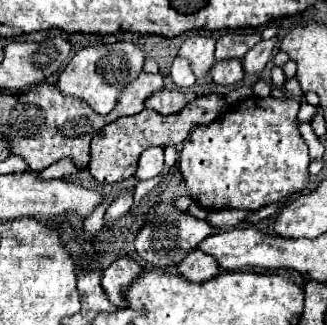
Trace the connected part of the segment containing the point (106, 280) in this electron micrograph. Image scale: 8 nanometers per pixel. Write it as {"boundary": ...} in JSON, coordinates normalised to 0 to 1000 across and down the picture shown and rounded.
{"boundary":[[[385,791],[355,797],[330,828],[318,828],[312,883],[318,883],[324,908],[336,914],[336,926],[355,945],[367,945],[367,951],[385,945],[385,926],[379,926],[379,908],[373,908],[373,883],[404,871],[422,852],[428,828],[434,822],[410,797],[385,797]]]}

